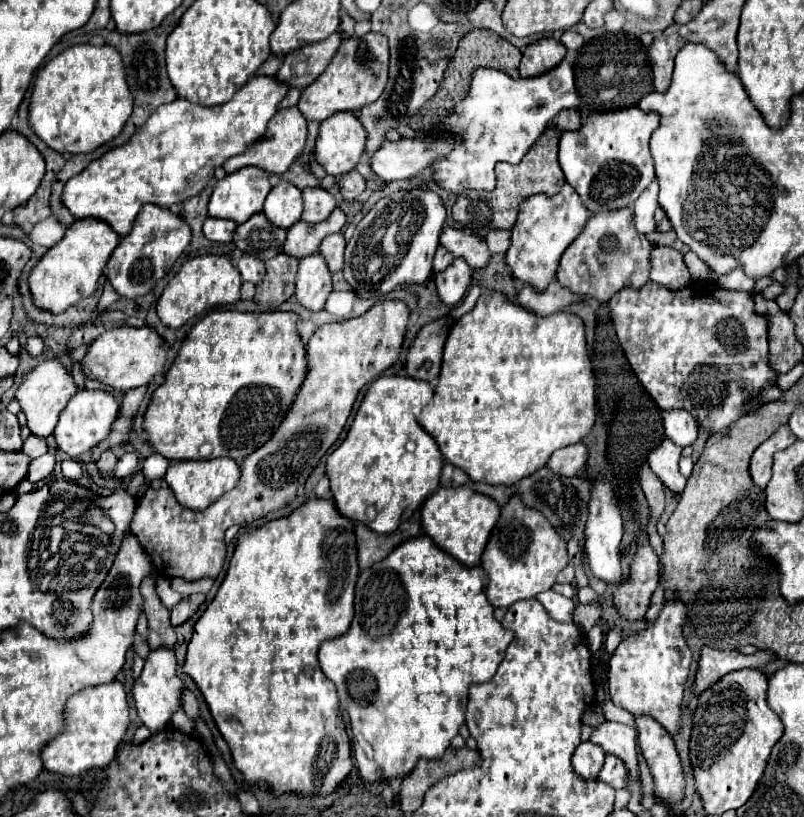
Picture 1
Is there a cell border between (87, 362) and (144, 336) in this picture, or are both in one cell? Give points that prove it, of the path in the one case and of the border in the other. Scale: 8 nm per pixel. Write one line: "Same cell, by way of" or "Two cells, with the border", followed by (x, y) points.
Same cell, by way of (107, 360), (139, 341)

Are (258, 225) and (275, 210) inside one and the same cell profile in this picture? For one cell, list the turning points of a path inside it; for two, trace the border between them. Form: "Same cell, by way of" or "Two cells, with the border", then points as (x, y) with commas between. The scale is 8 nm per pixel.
Two cells, with the border (263, 212), (274, 225), (277, 225), (278, 227), (287, 230)

